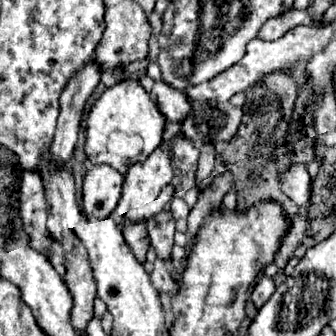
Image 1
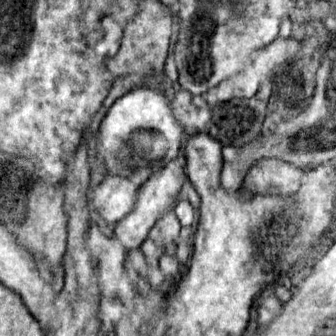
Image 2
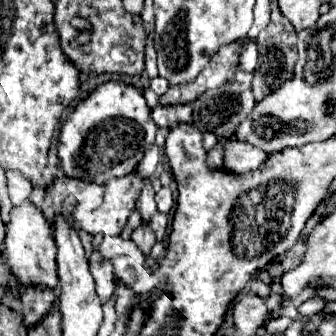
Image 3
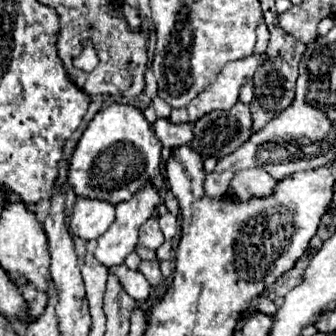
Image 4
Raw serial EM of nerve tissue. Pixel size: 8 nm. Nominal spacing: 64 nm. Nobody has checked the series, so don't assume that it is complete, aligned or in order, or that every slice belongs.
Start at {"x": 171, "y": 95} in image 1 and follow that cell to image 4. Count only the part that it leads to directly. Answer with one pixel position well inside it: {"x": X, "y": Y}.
{"x": 171, "y": 136}

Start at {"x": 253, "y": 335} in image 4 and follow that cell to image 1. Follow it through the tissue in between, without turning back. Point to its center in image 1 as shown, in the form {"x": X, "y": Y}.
{"x": 261, "y": 294}

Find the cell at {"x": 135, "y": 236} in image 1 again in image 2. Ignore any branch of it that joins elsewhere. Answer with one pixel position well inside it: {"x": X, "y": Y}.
{"x": 135, "y": 262}

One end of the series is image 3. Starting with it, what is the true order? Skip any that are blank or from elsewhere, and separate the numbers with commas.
3, 4, 2, 1

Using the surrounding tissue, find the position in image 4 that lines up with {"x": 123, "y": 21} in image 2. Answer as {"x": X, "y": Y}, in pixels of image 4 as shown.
{"x": 102, "y": 36}

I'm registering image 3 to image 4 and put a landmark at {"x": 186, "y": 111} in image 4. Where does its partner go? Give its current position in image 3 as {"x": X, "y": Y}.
{"x": 185, "y": 87}

